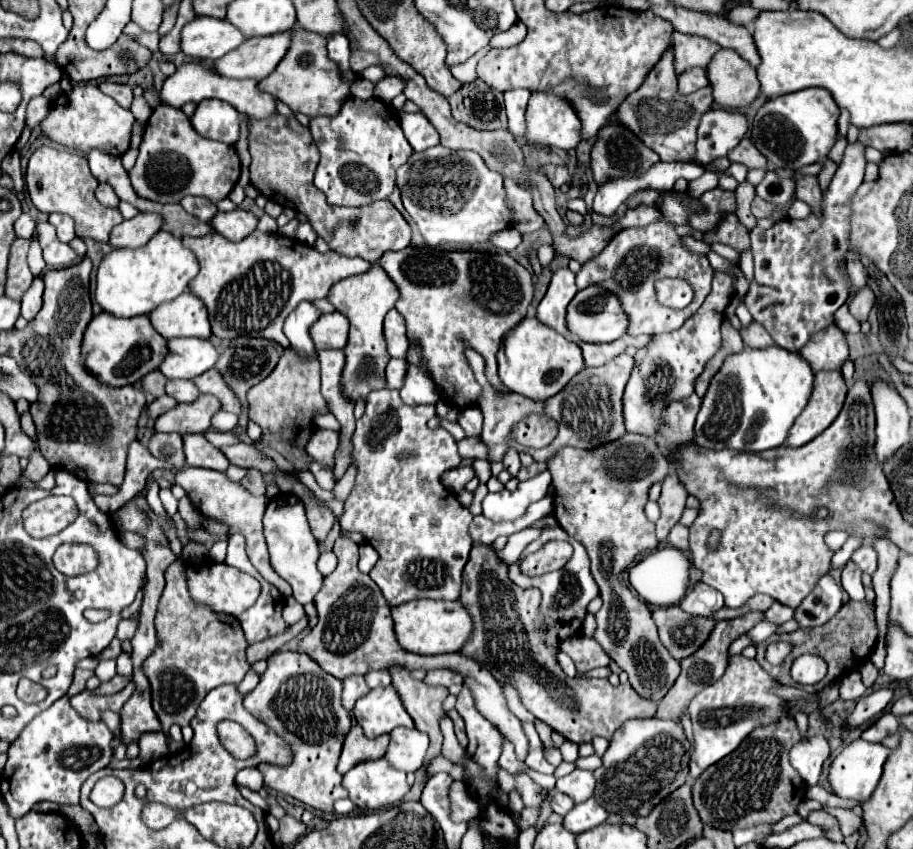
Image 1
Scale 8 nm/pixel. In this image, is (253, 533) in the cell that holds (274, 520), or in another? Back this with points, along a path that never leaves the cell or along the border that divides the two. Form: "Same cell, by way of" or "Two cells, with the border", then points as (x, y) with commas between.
Two cells, with the border (269, 500), (262, 523), (270, 554), (270, 563), (273, 570), (291, 585), (292, 595)

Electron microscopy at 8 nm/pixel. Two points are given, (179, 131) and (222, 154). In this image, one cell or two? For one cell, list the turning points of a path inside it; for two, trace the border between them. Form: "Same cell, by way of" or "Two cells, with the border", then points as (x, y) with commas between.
Same cell, by way of (199, 151)

